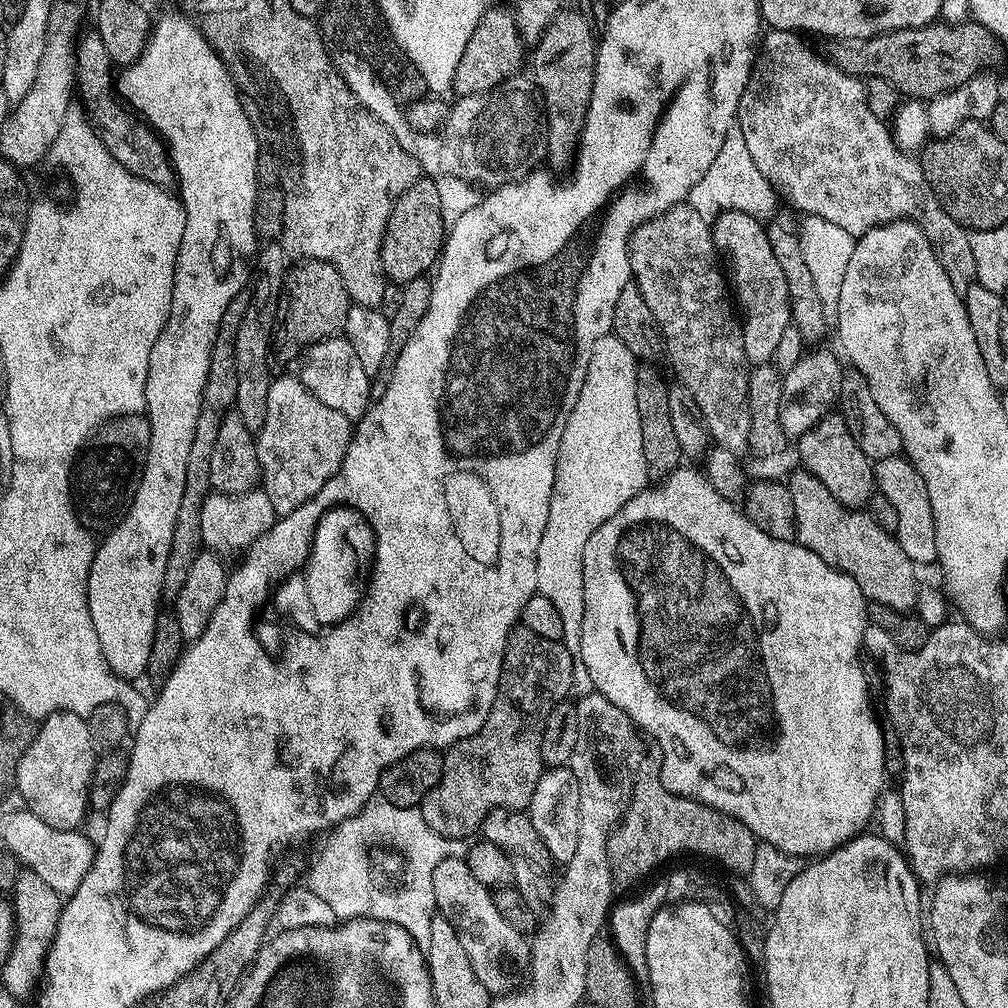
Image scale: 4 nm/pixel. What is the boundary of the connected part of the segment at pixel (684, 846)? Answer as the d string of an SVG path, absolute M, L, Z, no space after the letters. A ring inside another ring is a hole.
M655 742L647 745L645 757L643 764L646 768L642 767L644 772L636 788L635 804L608 840L608 861L613 881L632 884L643 876L651 877L651 872L659 864L666 863L679 852L693 852L721 864L728 872L747 874L750 866L754 866L754 850L758 843L756 835L742 826L738 818L668 790L660 777L664 755Z

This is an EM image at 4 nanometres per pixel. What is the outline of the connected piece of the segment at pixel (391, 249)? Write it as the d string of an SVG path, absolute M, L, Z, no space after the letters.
M435 179L416 180L398 198L398 202L394 202L380 251L384 274L389 281L406 285L414 278L428 276L433 271L446 239L444 216L446 217L446 209L440 204Z

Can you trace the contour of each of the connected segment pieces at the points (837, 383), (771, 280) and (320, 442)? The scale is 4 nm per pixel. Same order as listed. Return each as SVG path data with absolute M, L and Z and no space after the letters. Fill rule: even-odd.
M816 346L805 351L798 366L783 373L780 417L782 430L786 430L789 438L799 438L802 434L806 434L806 430L810 430L823 416L829 415L840 403L842 378L846 368L835 351L832 353L830 349L824 347Z
M723 212L711 221L712 237L717 253L726 261L726 276L742 313L744 349L749 365L767 364L778 350L782 333L792 322L790 290L786 290L786 274L770 250L767 227L750 214ZM744 311L744 312L743 312Z
M277 375L273 379L267 395L265 422L255 441L262 491L270 498L277 517L310 502L310 498L334 478L346 458L353 431L353 421L326 406L326 402L318 402L318 398L302 386L299 375Z

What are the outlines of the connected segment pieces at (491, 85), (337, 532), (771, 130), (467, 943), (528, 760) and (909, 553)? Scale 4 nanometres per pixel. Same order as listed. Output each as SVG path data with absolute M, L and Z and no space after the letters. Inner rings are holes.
M485 7L478 26L474 26L474 34L470 34L470 42L466 42L466 50L462 50L462 59L458 61L458 70L454 76L454 92L457 97L477 96L483 92L494 90L503 80L508 80L521 71L520 63L525 63L526 45L520 37L516 25L516 16L511 7Z
M344 520L344 524L319 524L315 528L320 532L316 536L316 553L310 554L312 604L315 605L316 619L323 624L339 624L348 619L360 605L360 588L363 583L363 571L367 567L368 552L371 551L371 532L364 528L364 520Z
M774 28L763 33L756 62L752 65L752 77L748 79L748 85L738 102L736 111L736 124L742 130L742 138L746 138L746 146L750 150L750 158L754 158L754 166L758 166L758 170L762 170L762 174L771 182L773 188L783 197L785 195L789 202L800 211L800 214L826 218L826 222L834 222L834 226L842 226L842 230L846 230L846 234L850 234L853 238L865 236L870 230L888 224L891 220L912 220L923 230L926 238L931 242L942 270L946 270L946 278L950 278L952 285L961 294L964 294L977 279L974 255L970 250L969 229L959 224L954 218L950 218L950 214L938 202L938 198L932 193L932 187L929 186L922 174L919 159L896 147L891 127L885 121L879 120L874 114L874 110L870 110L868 99L864 93L864 84L857 77L838 70L838 66L834 66L832 61L821 55L817 49L816 53L810 45L804 44L804 40L803 35L787 32L781 28Z
M449 858L438 864L434 870L434 898L439 915L454 926L458 942L462 942L462 950L466 950L466 958L470 958L474 974L478 974L478 982L482 982L493 997L517 991L530 963L529 941L525 933L514 930L514 926L510 926L510 922L498 914L492 892L478 882L474 874L470 874L467 859Z
M522 623L510 630L496 697L486 722L470 738L462 738L443 753L442 778L418 805L430 830L456 842L471 832L479 833L483 820L495 808L527 809L540 776L546 770L542 762L542 730L550 710L554 710L557 702L563 701L572 688L572 660L574 664L574 653L560 640L542 638Z
M903 455L875 461L874 471L876 473L876 492L885 496L890 502L890 506L894 506L894 510L898 510L898 526L894 535L896 541L902 546L902 550L906 550L906 558L910 558L912 563L917 566L928 564L931 560L933 563L937 559L934 510L930 510L930 494L926 494L926 482L922 482L922 474L918 474L918 470L912 464L912 461Z

